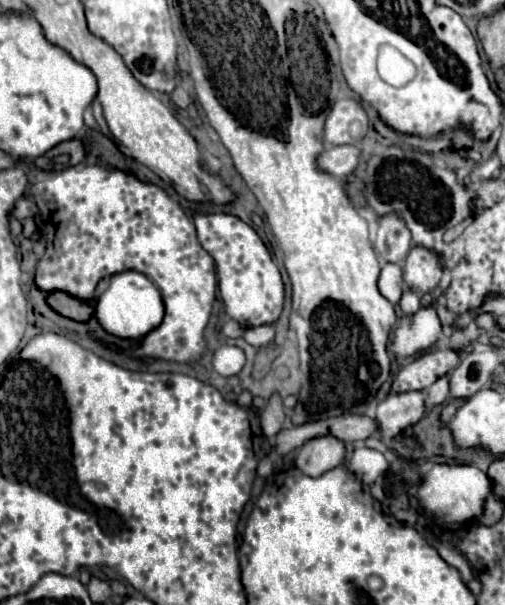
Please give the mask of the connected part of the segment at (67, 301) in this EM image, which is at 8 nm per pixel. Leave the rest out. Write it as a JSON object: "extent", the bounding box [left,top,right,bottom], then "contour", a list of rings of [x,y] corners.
{"extent":[47,292,93,322],"contour":[[[53,292],[53,294],[49,294],[47,302],[59,314],[63,314],[67,318],[73,318],[73,320],[79,320],[79,322],[87,322],[89,316],[93,314],[93,304],[91,302],[75,300],[69,294],[65,294],[65,292]]]}

